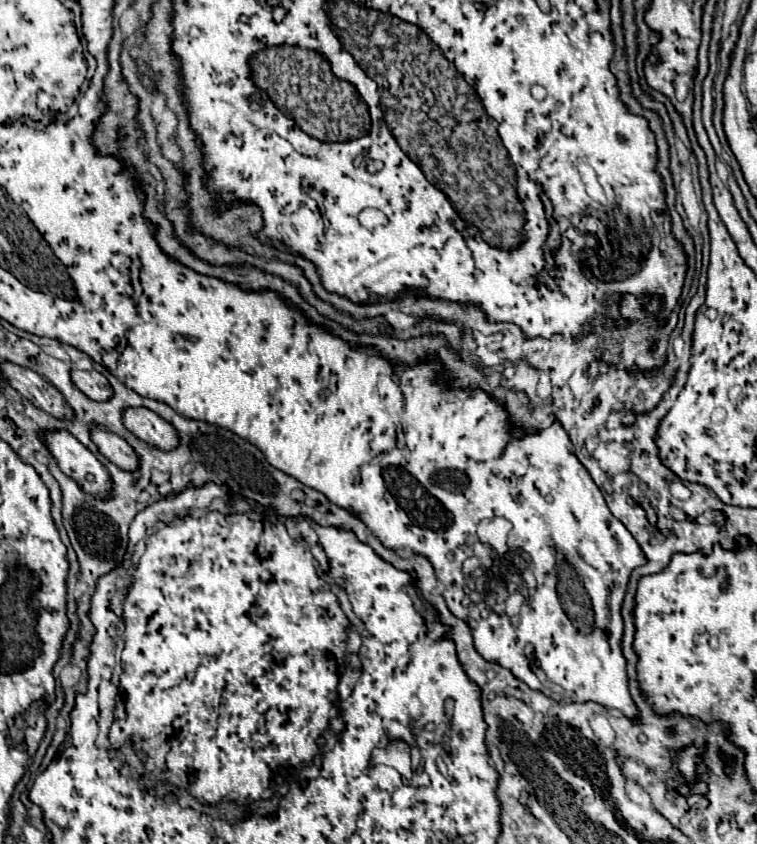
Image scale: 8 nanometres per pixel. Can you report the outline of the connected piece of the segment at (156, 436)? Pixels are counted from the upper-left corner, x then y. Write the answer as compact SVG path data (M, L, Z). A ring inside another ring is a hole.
M129 407L123 409L123 425L143 439L149 445L155 445L159 449L173 449L177 445L177 435L175 429L161 419L157 413L145 407Z

